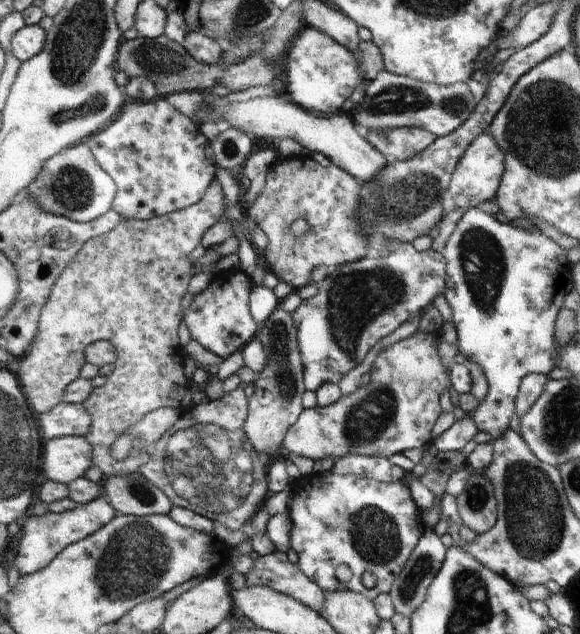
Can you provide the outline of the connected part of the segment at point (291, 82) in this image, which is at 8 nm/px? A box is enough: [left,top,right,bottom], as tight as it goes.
[286,25,362,115]

